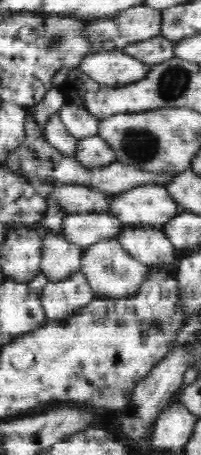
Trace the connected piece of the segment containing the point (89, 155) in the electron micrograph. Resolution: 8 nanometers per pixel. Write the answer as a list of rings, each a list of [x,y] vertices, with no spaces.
[[[98,134],[92,137],[85,137],[76,143],[74,157],[89,168],[99,168],[116,162],[116,154],[110,148],[108,142]]]

